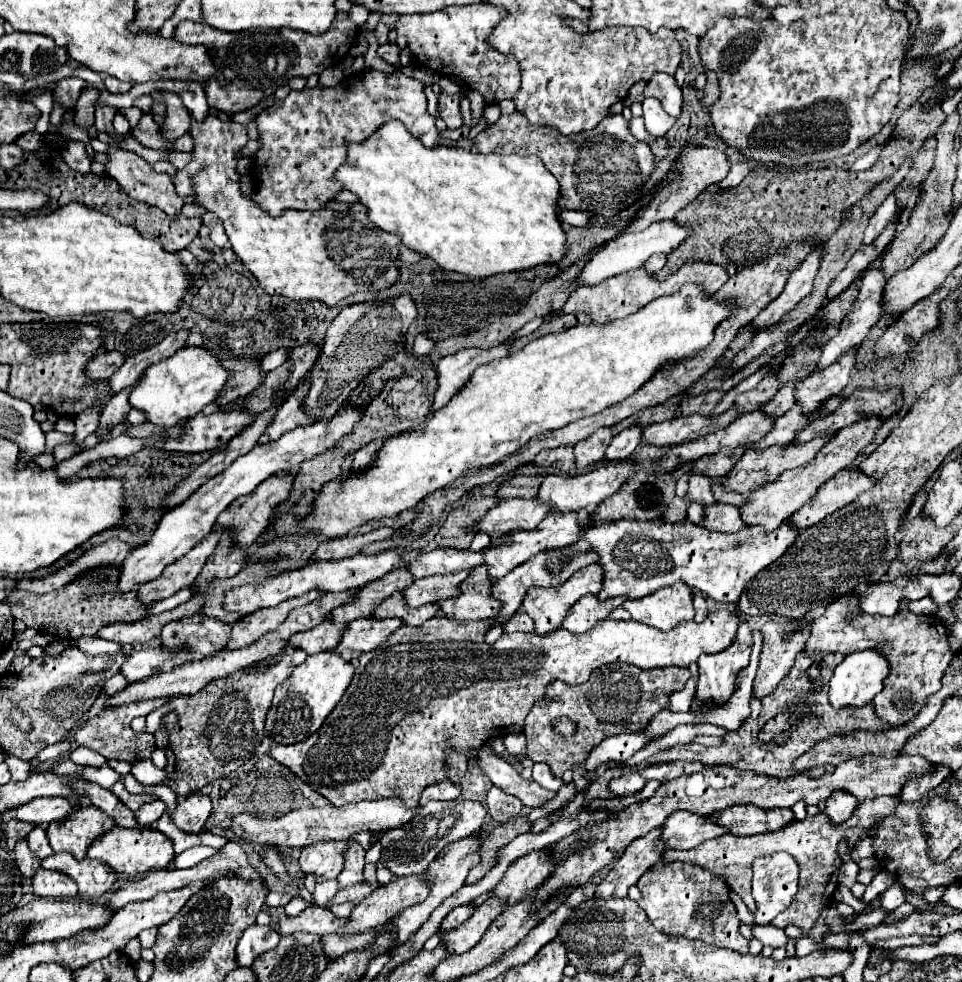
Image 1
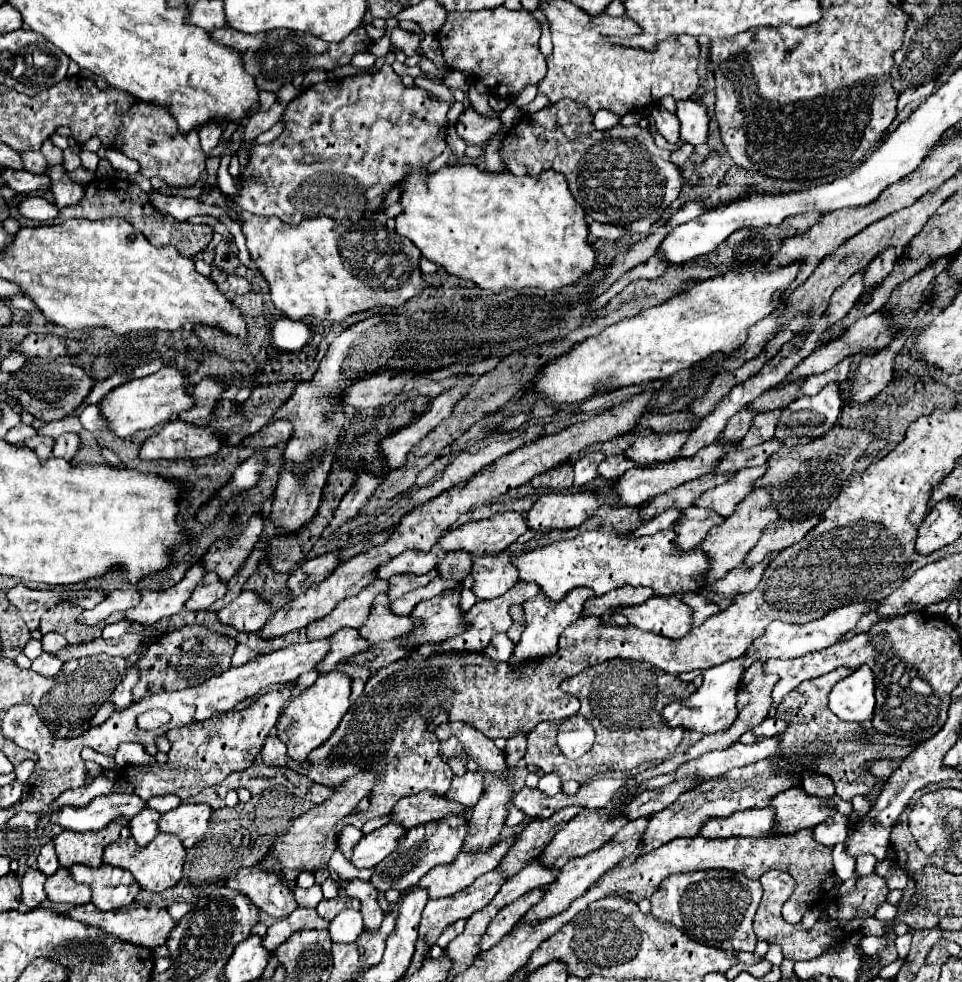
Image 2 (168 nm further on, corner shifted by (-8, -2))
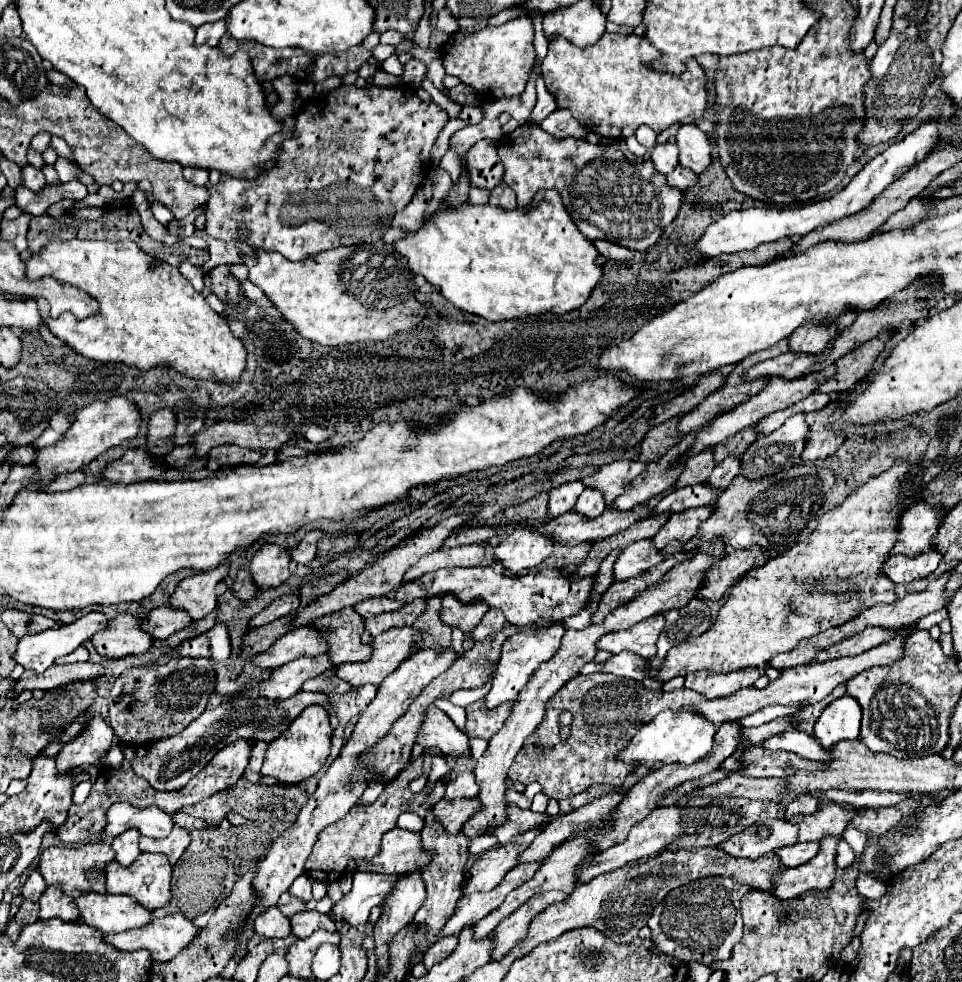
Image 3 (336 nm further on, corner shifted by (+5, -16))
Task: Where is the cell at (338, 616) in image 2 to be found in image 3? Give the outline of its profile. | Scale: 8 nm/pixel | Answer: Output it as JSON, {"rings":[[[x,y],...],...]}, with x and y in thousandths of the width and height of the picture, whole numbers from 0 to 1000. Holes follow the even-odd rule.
{"rings":[[[317,637],[292,648],[278,664],[265,668],[265,676],[271,680],[290,680],[313,668],[327,668],[342,662],[342,656],[334,650],[327,637]]]}

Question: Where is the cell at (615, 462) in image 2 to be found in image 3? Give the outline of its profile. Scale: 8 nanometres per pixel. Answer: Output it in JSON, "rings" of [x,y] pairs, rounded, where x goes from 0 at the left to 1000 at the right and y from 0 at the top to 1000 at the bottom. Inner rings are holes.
{"rings":[[[608,497],[606,503],[602,505],[598,519],[608,523],[610,527],[619,527],[623,525],[623,521],[629,517],[629,507],[621,497]]]}

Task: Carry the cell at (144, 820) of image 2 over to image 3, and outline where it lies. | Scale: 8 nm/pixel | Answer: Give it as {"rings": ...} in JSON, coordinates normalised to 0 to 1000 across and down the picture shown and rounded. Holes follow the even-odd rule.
{"rings":[[[136,843],[134,847],[128,847],[126,851],[122,851],[120,855],[117,855],[117,866],[120,866],[120,876],[126,880],[126,882],[134,882],[134,880],[138,880],[138,876],[147,870],[147,866],[144,866],[144,847],[142,847],[142,843]]]}

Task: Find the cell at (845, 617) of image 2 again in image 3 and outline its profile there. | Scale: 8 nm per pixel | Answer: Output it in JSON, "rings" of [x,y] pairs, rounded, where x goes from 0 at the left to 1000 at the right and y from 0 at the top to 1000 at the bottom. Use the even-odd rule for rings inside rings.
{"rings":[[[795,676],[793,680],[770,680],[766,684],[754,684],[754,686],[741,686],[741,684],[718,684],[712,688],[711,700],[714,702],[722,703],[727,707],[731,707],[733,711],[749,711],[749,709],[760,709],[766,703],[781,699],[791,686],[795,686],[795,680],[799,676]]]}

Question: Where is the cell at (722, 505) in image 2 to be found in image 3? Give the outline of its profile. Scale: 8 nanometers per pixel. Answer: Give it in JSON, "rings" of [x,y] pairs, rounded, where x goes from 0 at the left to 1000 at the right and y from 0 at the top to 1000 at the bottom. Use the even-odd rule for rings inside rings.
{"rings":[[[733,513],[733,515],[716,517],[714,521],[698,523],[693,534],[683,542],[683,546],[679,546],[681,556],[691,558],[698,550],[710,550],[710,552],[718,550],[725,544],[729,532],[733,532],[741,521],[743,521],[743,513]]]}

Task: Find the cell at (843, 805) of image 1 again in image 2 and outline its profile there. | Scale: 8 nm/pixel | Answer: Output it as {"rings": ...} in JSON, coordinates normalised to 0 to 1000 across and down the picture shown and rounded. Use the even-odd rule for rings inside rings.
{"rings":[[[869,827],[859,837],[844,843],[844,849],[846,855],[850,855],[854,862],[869,862],[881,851],[881,833]]]}

